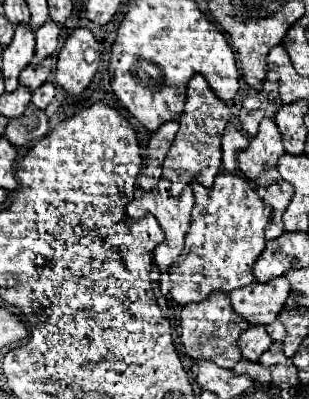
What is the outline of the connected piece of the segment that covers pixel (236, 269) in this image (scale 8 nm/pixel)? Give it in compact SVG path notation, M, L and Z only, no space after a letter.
M221 171L215 177L213 187L203 187L201 183L191 183L195 193L193 225L185 237L183 253L177 263L169 267L171 289L169 295L179 305L199 303L209 297L211 291L233 291L255 281L253 263L265 249L265 225L269 223L271 207L257 195L255 187L235 175Z

